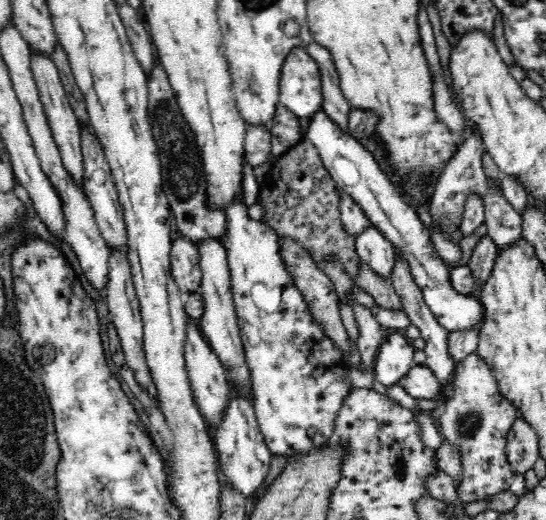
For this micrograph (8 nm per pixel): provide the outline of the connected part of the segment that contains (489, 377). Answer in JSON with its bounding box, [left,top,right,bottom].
[431,350,528,500]

